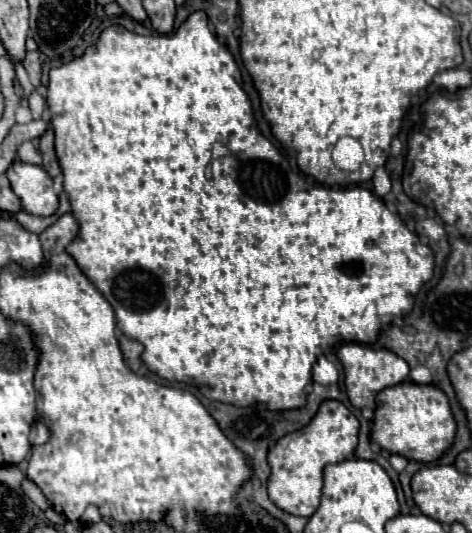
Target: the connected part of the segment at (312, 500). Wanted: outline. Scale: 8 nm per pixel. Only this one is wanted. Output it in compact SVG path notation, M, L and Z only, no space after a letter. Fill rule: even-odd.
M322 401L318 413L314 415L314 419L306 427L294 431L294 433L284 435L282 439L276 441L272 451L268 451L268 465L270 465L268 495L270 495L270 499L286 513L310 517L318 509L318 505L320 505L322 469L328 463L340 463L340 461L346 461L346 459L354 457L354 449L358 445L358 427L360 427L358 419L340 401Z

